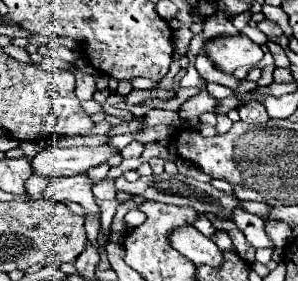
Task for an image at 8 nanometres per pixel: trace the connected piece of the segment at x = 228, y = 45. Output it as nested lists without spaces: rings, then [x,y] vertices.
[[[244,34],[208,42],[208,58],[218,70],[226,74],[232,74],[238,66],[252,66],[260,62],[262,56],[264,56],[262,48]]]

